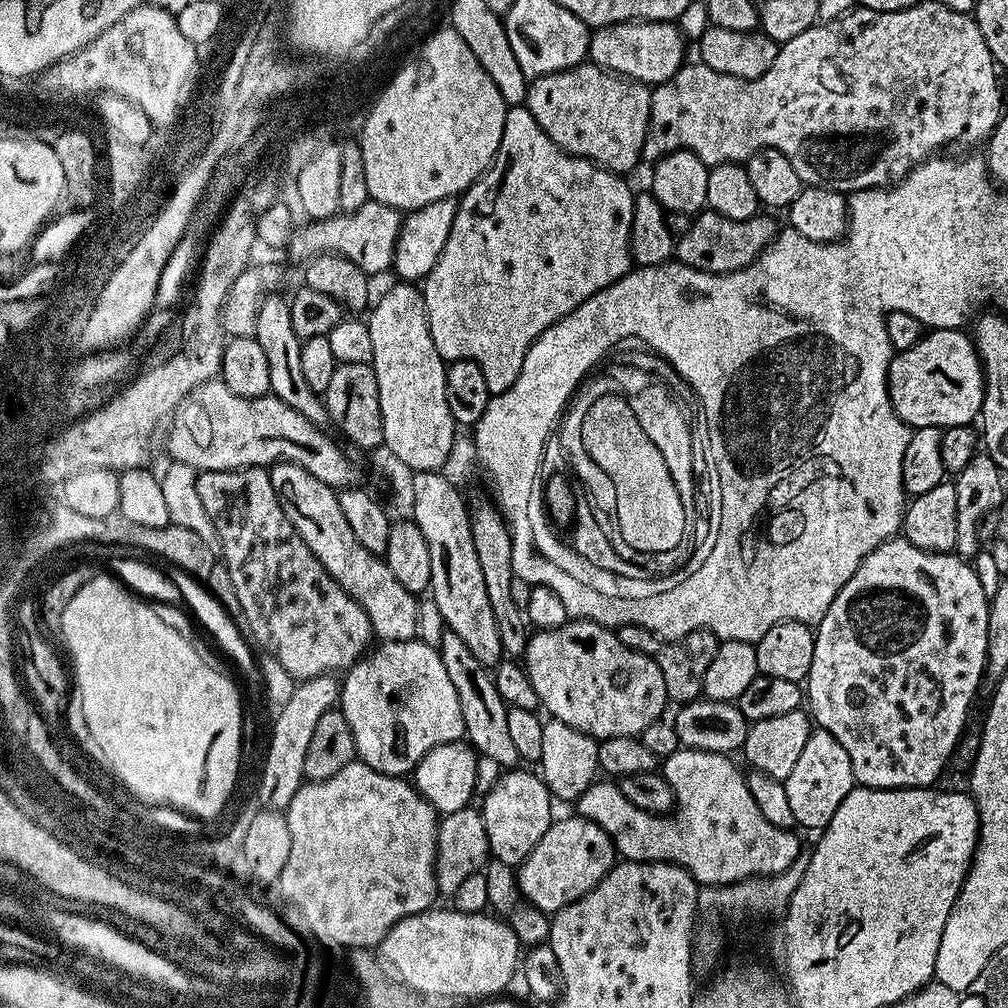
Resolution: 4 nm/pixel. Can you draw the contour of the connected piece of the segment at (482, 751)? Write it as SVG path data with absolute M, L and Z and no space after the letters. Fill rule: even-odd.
M445 630L438 651L442 658L442 666L446 666L446 675L450 677L450 683L454 685L454 690L458 690L458 706L462 706L462 722L467 743L483 759L485 756L486 759L501 764L501 769L515 769L521 763L521 758L506 727L509 707L502 702L494 686L492 672L482 662L478 662L474 654L470 654L466 642L462 642L462 638L458 638L458 634L453 632Z

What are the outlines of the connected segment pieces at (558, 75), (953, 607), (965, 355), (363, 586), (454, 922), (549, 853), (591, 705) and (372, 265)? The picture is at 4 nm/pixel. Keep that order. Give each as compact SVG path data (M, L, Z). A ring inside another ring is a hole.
M591 62L535 77L529 83L526 101L526 107L534 114L538 126L542 126L542 130L559 148L572 156L583 156L585 160L617 174L628 174L636 163L641 163L651 105L652 88L649 85L605 72Z
M897 534L892 539L882 542L873 550L873 552L860 563L858 570L854 570L854 574L850 578L850 582L846 582L846 586L842 586L842 590L838 590L838 594L834 598L834 602L830 602L830 606L826 610L826 614L815 625L814 631L816 641L814 642L814 662L810 662L810 670L806 681L806 704L810 709L810 716L819 727L825 728L830 734L834 734L834 738L838 738L838 742L842 742L842 750L846 750L846 754L850 754L850 766L852 767L853 781L862 788L930 788L937 782L936 779L944 772L944 767L948 764L948 759L954 756L958 745L965 735L964 723L968 720L968 711L972 708L972 699L976 696L980 684L984 680L984 663L986 662L986 638L988 637L988 605L990 597L982 590L982 582L980 575L976 573L975 567L965 557L957 556L952 552L927 552L926 550L918 550L918 546L914 546L910 541L905 540L903 535Z
M938 328L929 331L921 340L914 346L910 346L910 350L902 350L896 352L892 357L890 366L888 367L888 397L894 406L896 416L904 424L907 424L909 429L915 430L925 428L926 426L934 426L941 430L953 428L954 426L962 426L963 424L972 424L980 415L980 407L984 401L984 367L980 364L980 355L976 352L976 346L971 335L967 336L967 331L958 328Z
M277 462L271 465L270 475L274 494L278 494L278 502L286 514L286 518L290 518L290 526L294 526L294 530L302 538L302 542L306 542L306 546L310 546L310 550L316 555L318 562L322 562L322 566L328 571L330 578L334 578L334 582L338 582L338 586L342 586L342 590L346 590L346 594L353 596L358 602L358 606L362 606L362 610L366 610L366 618L370 618L373 633L384 642L417 639L419 630L417 597L410 590L406 590L406 586L399 584L398 578L394 578L394 573L384 559L374 555L370 550L366 550L366 546L362 546L362 542L358 542L358 538L354 538L354 530L350 530L349 524L346 523L346 517L342 514L337 489L326 486L326 482L318 482L318 478L314 478L314 474L310 474L310 470L302 470L302 466L297 464Z
M433 907L427 912L402 918L378 945L381 957L397 972L399 983L424 996L484 996L496 998L512 979L517 979L522 964L522 945L514 934L511 923L488 916L484 912L466 914L451 907Z
M571 814L553 819L542 834L542 842L526 857L518 868L518 892L531 907L539 912L554 914L570 902L582 898L617 863L618 853L612 839L585 816Z
M572 618L557 628L533 631L524 648L522 667L530 678L530 686L538 690L543 711L548 711L549 717L574 726L597 741L615 736L639 737L650 722L665 715L664 707L670 704L666 682L662 682L662 670L658 670L656 663L622 643L613 629L592 620Z
M370 198L362 206L362 210L354 210L351 214L337 214L297 227L286 252L299 262L307 262L314 256L321 256L323 252L337 252L340 256L350 258L350 262L354 262L354 266L361 268L370 278L376 278L379 272L392 268L401 223L402 216L397 209Z

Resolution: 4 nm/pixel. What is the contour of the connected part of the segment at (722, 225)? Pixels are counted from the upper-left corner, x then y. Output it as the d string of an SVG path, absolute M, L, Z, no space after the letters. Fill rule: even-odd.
M711 210L693 215L692 225L678 236L674 256L679 263L699 272L737 272L750 262L754 262L760 253L768 247L778 231L778 225L768 214L757 214L745 220L726 218Z

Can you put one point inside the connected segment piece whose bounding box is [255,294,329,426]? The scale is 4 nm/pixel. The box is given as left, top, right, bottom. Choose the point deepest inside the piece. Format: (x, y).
(275, 333)

